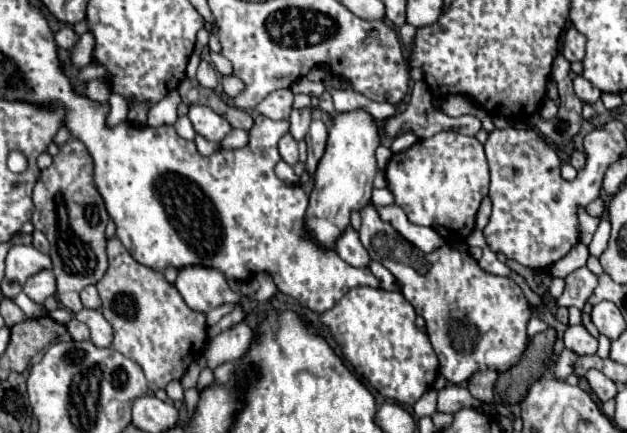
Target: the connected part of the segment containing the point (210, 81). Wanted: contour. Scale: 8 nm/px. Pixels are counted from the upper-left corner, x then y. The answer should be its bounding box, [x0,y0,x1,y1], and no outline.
[197,61,219,89]

